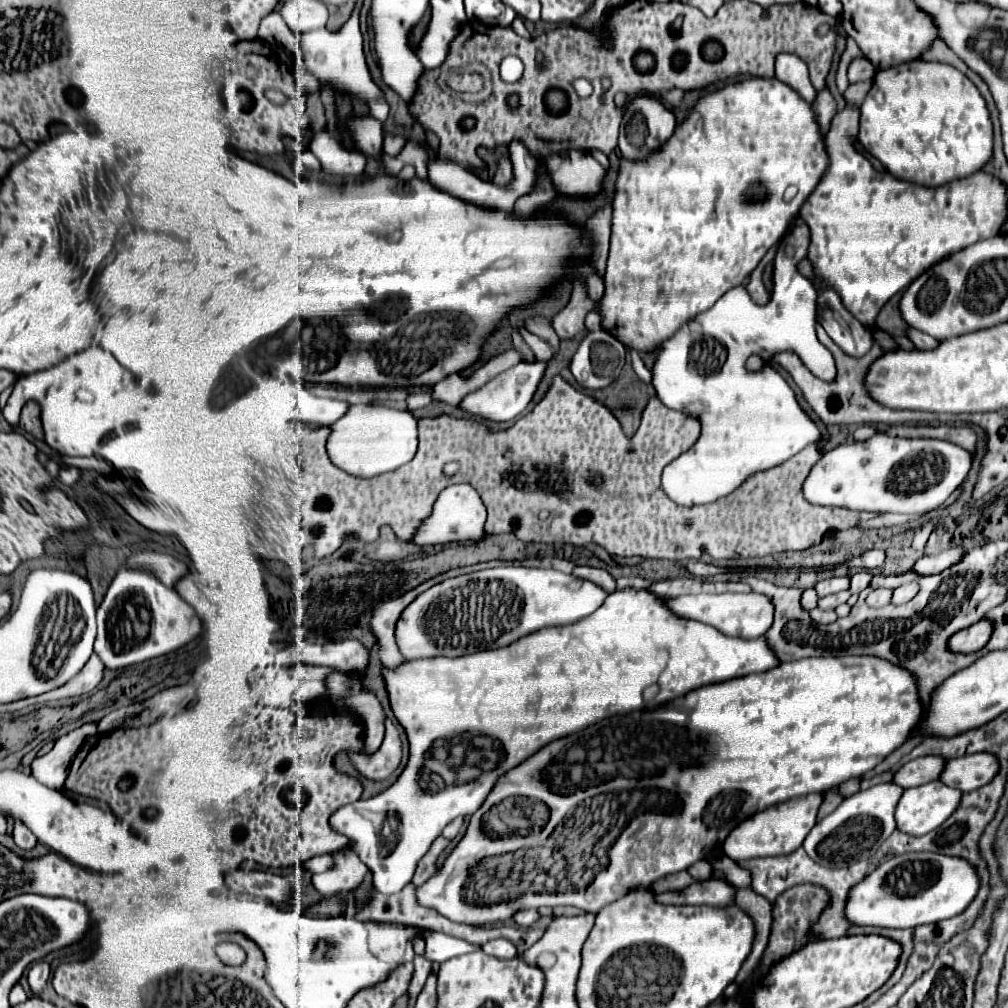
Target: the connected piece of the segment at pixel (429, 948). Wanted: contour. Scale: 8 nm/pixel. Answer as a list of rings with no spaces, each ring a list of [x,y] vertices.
[[[424,932],[424,942],[426,942],[426,958],[430,962],[446,962],[454,956],[476,950],[476,946],[470,946],[468,942],[462,942],[458,938],[450,938],[442,932]]]

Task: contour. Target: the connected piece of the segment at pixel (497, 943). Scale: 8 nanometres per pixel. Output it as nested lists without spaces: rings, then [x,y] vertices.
[[[498,938],[498,940],[492,940],[488,944],[482,946],[482,950],[490,956],[496,956],[496,958],[514,958],[518,952],[516,952],[516,946],[510,942],[510,940],[504,940],[504,938]]]

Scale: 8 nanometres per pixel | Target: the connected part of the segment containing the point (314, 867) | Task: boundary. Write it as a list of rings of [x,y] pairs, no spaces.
[[[324,854],[324,856],[314,856],[314,858],[306,860],[302,866],[304,866],[308,872],[312,872],[312,874],[316,874],[316,872],[326,872],[326,870],[334,868],[334,858],[328,856],[328,854]]]

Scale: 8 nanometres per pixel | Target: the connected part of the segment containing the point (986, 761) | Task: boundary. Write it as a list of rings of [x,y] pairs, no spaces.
[[[978,752],[978,754],[948,760],[940,780],[952,788],[970,792],[970,790],[986,786],[990,780],[994,780],[998,770],[1000,770],[1000,764],[994,754]]]

